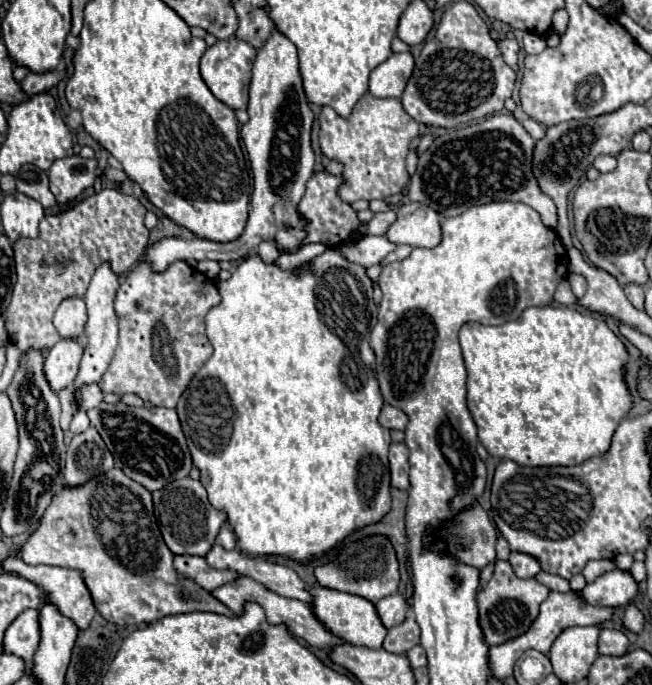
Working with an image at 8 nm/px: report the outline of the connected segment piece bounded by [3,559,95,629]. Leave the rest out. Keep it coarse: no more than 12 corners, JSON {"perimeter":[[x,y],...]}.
{"perimeter":[[25,565],[3,567],[43,589],[61,613],[87,629],[95,603],[79,569]]}

